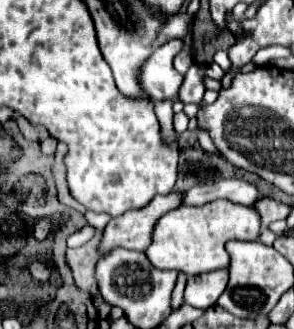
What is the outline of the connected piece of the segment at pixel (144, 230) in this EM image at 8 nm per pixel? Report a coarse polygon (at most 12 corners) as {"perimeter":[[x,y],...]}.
{"perimeter":[[181,194],[155,196],[147,206],[111,218],[99,254],[115,248],[143,252],[155,222]]}

